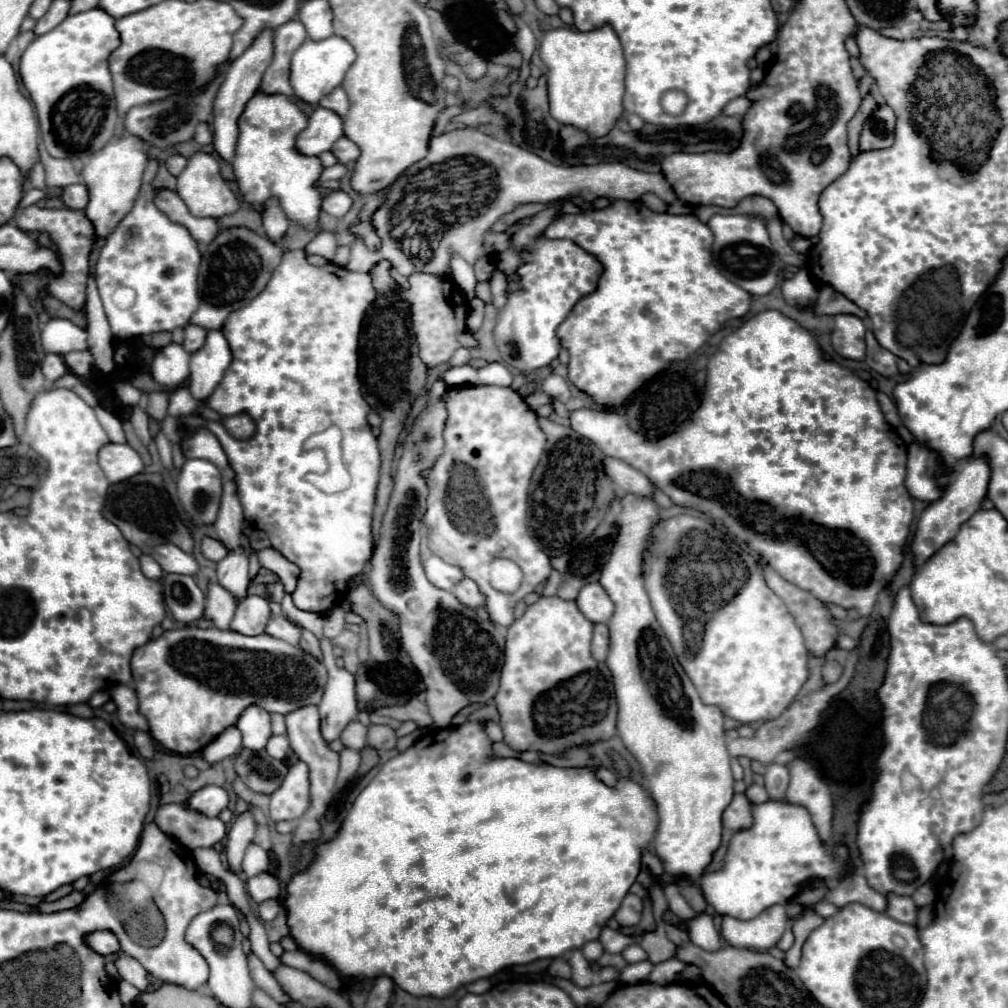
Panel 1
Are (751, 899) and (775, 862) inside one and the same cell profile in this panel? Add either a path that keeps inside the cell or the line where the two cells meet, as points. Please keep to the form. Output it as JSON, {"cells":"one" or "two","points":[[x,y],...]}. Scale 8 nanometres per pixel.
{"cells":"one","points":[[745,887],[756,875],[766,864]]}

